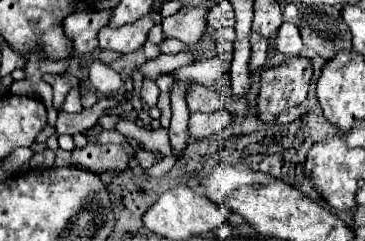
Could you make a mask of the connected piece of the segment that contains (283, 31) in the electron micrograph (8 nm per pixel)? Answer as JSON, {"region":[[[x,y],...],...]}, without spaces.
{"region":[[[284,22],[276,34],[276,50],[286,56],[296,56],[302,50],[302,38],[294,22]]]}

